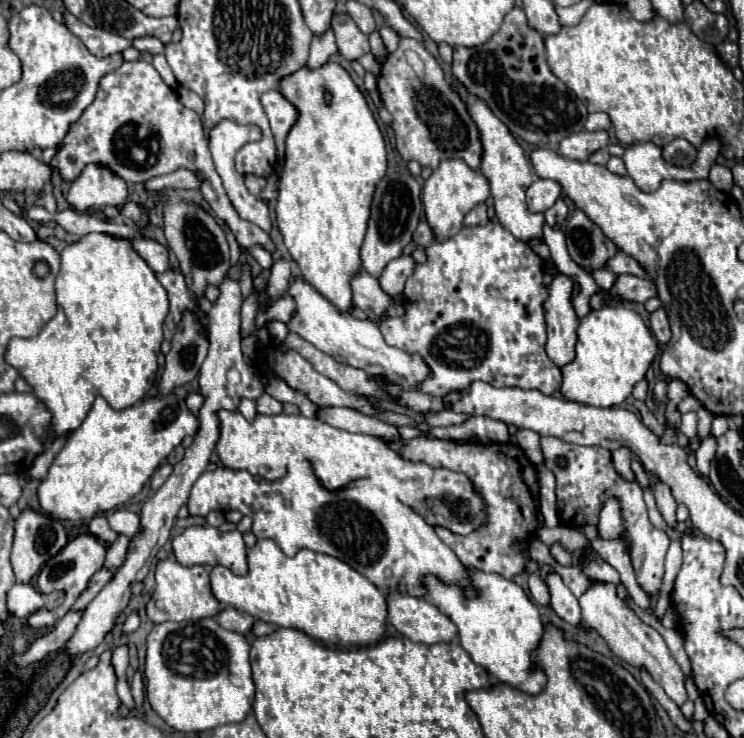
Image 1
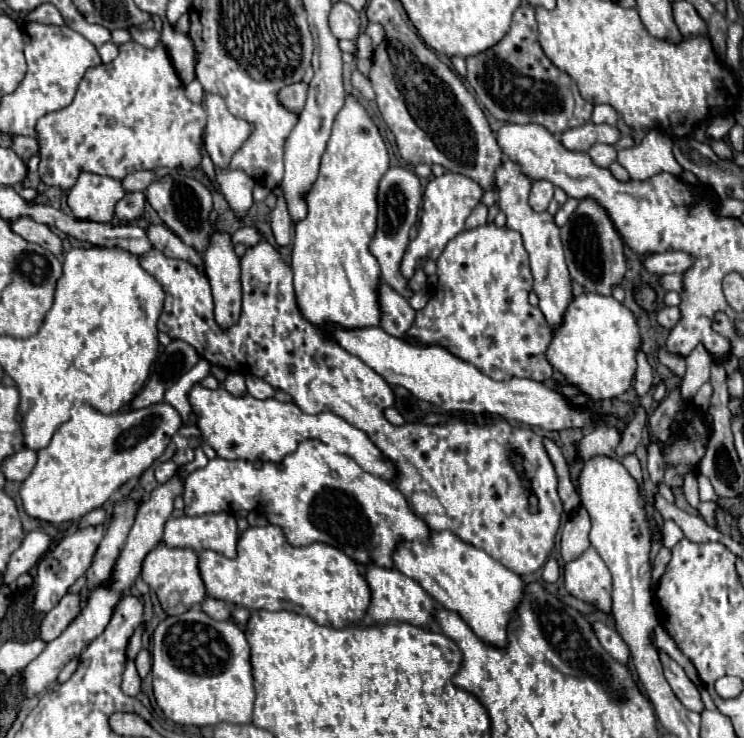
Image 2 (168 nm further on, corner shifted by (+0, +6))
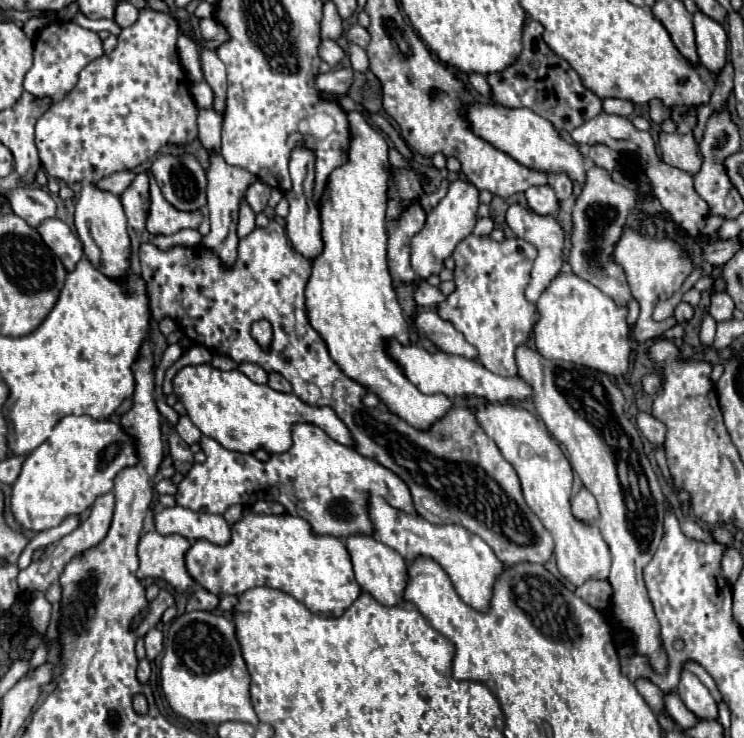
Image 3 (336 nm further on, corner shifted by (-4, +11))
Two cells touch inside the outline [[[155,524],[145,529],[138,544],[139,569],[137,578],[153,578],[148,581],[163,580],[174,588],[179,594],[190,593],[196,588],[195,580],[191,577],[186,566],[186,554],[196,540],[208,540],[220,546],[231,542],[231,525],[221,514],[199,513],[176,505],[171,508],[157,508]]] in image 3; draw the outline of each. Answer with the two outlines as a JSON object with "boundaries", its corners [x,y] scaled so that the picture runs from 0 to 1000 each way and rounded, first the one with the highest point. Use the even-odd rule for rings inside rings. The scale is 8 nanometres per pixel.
{"boundaries":[[[[241,684],[233,688],[214,687],[211,690],[214,694],[208,696],[208,710],[204,710],[204,715],[210,717],[210,721],[214,721],[214,724],[220,726],[242,724],[242,726],[251,729],[255,736],[261,736],[263,732],[280,732],[286,737],[300,740],[310,734],[310,711],[297,696],[259,694],[259,691]]],[[[195,717],[190,725],[185,737],[187,771],[184,772],[184,783],[196,787],[195,783],[206,783],[199,787],[219,786],[234,797],[241,805],[255,804],[263,797],[262,786],[257,782],[250,767],[250,751],[257,743],[258,736],[242,724],[228,724],[220,726],[210,721],[210,717]]]]}

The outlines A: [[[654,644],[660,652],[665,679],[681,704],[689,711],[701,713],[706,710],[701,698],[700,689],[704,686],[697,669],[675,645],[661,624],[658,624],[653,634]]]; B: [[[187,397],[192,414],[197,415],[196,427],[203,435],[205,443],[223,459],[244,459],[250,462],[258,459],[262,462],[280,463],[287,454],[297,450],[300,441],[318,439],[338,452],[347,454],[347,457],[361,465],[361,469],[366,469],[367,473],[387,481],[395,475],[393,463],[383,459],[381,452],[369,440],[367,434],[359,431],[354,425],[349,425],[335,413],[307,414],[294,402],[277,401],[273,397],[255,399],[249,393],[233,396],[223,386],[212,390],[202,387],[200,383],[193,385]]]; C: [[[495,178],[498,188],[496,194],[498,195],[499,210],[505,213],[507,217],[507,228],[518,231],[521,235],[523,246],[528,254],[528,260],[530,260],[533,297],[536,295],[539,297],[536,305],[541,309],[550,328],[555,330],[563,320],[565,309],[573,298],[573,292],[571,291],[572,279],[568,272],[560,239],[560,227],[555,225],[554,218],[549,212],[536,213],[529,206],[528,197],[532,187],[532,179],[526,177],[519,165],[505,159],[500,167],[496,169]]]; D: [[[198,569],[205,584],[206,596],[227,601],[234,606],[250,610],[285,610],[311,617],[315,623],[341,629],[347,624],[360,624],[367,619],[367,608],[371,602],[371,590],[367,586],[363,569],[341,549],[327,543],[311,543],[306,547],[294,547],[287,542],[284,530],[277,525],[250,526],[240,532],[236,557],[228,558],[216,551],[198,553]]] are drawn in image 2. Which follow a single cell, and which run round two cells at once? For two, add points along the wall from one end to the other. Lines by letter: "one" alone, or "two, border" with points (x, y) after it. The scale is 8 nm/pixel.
A: two, border (660, 652), (666, 653), (698, 688)
B: one
C: one
D: one

